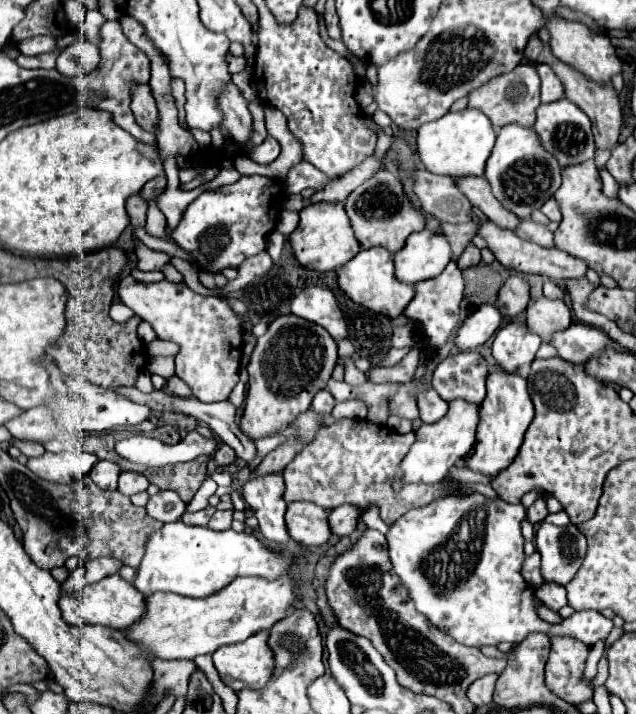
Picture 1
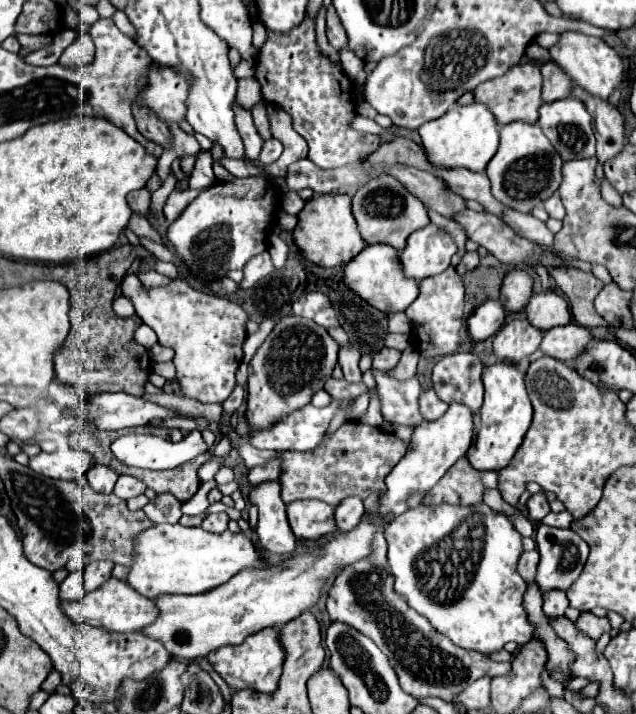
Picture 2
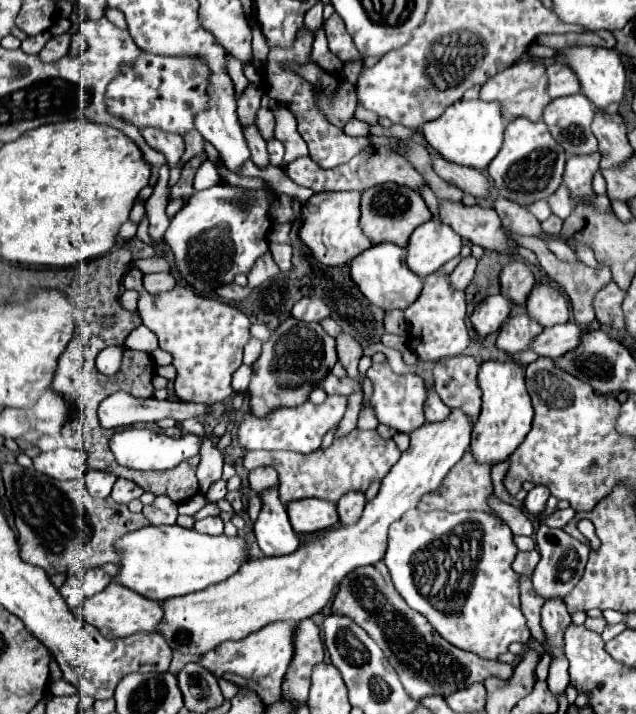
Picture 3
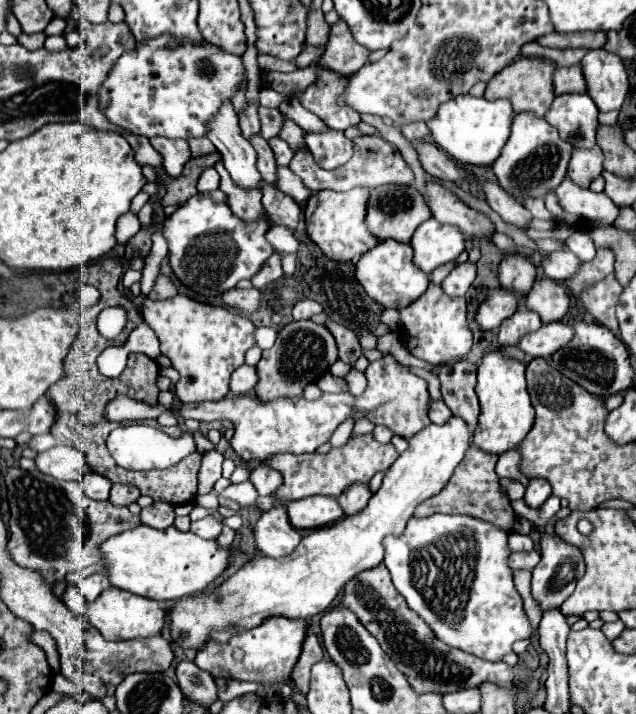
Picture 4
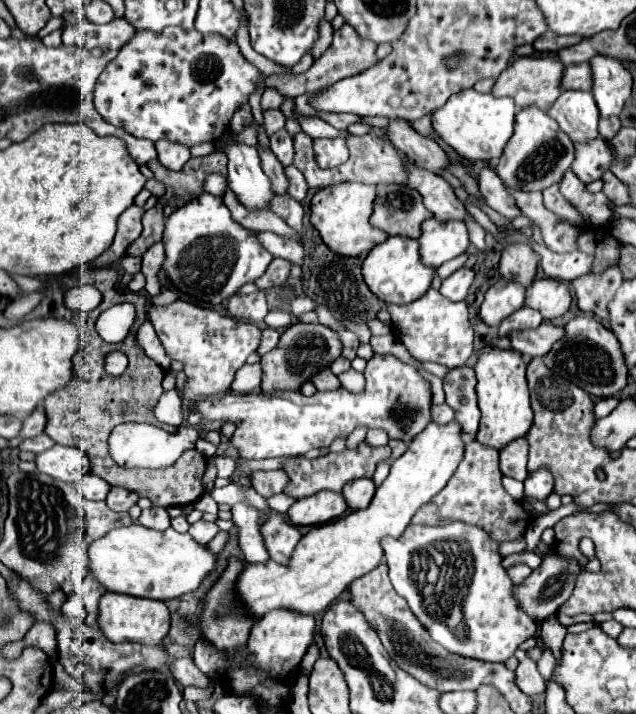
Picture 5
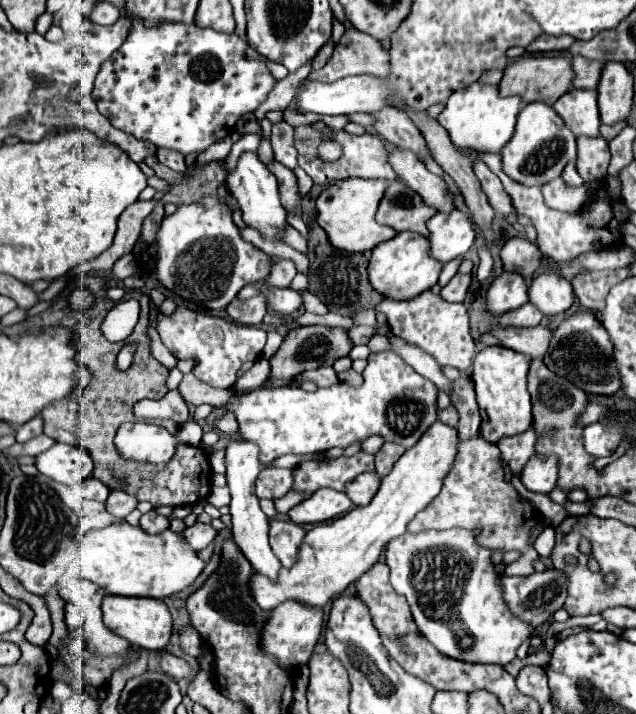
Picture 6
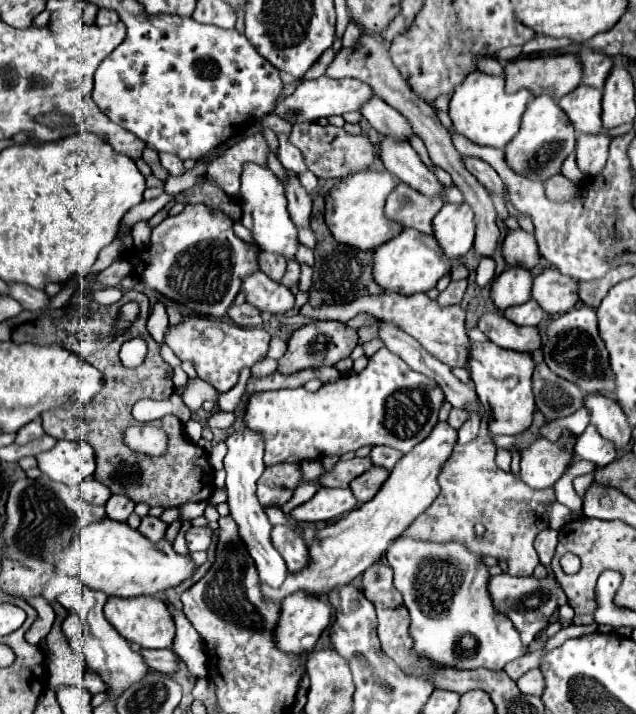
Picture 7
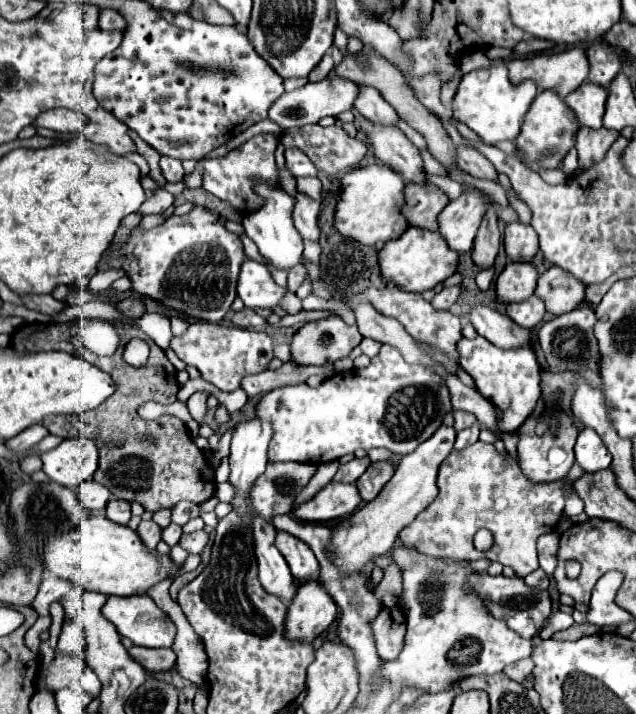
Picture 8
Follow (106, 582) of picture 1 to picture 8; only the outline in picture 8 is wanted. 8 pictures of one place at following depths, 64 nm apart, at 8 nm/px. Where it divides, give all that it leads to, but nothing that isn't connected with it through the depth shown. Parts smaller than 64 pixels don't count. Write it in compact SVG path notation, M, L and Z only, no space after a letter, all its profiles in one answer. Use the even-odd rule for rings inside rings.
M140 594L140 596L128 596L128 598L120 598L120 596L110 596L108 602L102 608L102 614L116 626L116 630L120 632L120 636L128 638L132 644L136 646L146 646L146 648L170 648L176 636L176 626L172 624L172 620L168 618L166 612L162 612L156 602L148 596L148 594Z

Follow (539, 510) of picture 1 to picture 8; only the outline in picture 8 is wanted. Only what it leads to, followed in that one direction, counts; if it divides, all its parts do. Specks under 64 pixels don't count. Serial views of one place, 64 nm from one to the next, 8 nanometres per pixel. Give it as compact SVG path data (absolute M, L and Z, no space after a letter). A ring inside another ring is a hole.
M544 410L540 418L530 416L526 424L518 430L520 442L518 442L518 464L524 476L532 480L534 484L540 482L554 482L562 480L568 470L574 464L574 444L578 430L574 428L574 420L568 412L564 410Z

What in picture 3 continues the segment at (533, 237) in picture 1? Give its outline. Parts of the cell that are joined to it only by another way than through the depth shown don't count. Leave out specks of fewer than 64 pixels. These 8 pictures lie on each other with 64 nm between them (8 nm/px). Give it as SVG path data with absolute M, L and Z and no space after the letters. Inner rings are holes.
M496 198L494 210L500 216L504 228L512 230L514 234L522 234L522 236L542 236L544 234L540 222L530 214L526 206L518 206L518 204L512 204L510 200Z

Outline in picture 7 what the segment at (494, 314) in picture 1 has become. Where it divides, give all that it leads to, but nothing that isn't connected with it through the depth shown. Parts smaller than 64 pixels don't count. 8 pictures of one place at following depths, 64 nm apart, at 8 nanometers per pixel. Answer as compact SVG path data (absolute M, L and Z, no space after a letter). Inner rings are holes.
M506 268L490 288L490 298L498 310L528 302L532 296L532 276L524 268Z

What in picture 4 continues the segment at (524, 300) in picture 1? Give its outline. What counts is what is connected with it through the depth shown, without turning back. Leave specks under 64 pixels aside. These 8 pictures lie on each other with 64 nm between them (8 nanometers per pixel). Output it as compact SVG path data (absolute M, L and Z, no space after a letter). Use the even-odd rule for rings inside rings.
M506 256L500 264L500 286L524 298L536 280L536 268L524 256Z

